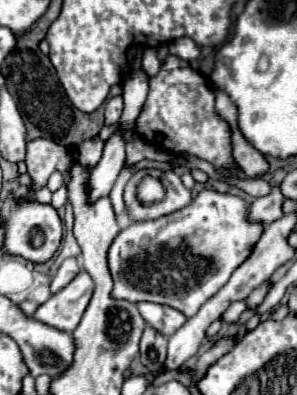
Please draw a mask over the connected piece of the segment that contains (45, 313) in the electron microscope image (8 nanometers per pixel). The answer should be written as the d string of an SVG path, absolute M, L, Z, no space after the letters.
M80 271L74 277L74 281L70 281L70 285L66 285L58 293L54 293L44 305L40 305L36 309L36 313L32 317L50 327L72 333L78 327L78 323L88 307L92 289L94 289L94 283L90 279L90 275L86 271Z

